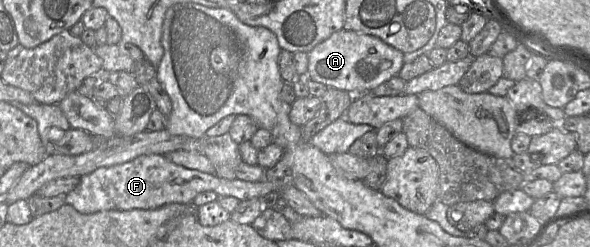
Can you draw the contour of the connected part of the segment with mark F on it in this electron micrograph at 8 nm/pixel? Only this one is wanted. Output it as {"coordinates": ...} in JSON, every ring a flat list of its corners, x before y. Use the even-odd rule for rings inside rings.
{"coordinates":[[161,154,141,155,129,162,101,167,80,177,77,187,65,195,65,203,82,214,106,210,157,209,170,203,189,204,202,192,214,191,219,197,233,196,238,200,259,199,271,192,280,192,288,180,259,182,228,180,215,174,189,169]]}

